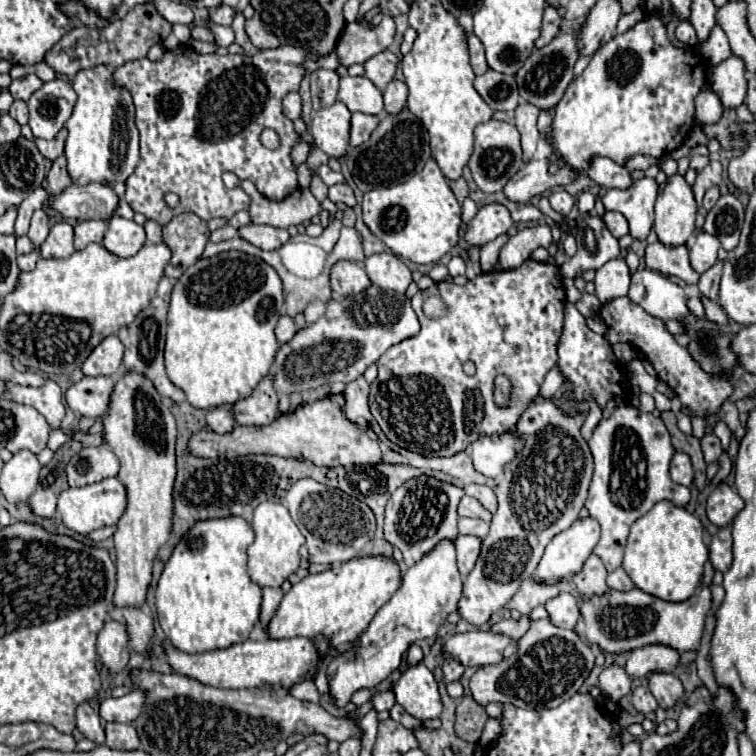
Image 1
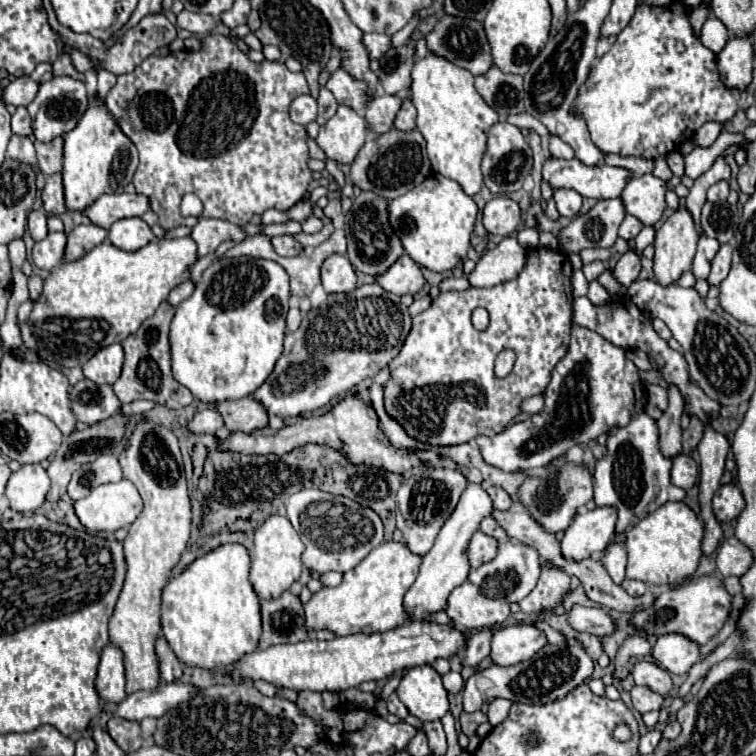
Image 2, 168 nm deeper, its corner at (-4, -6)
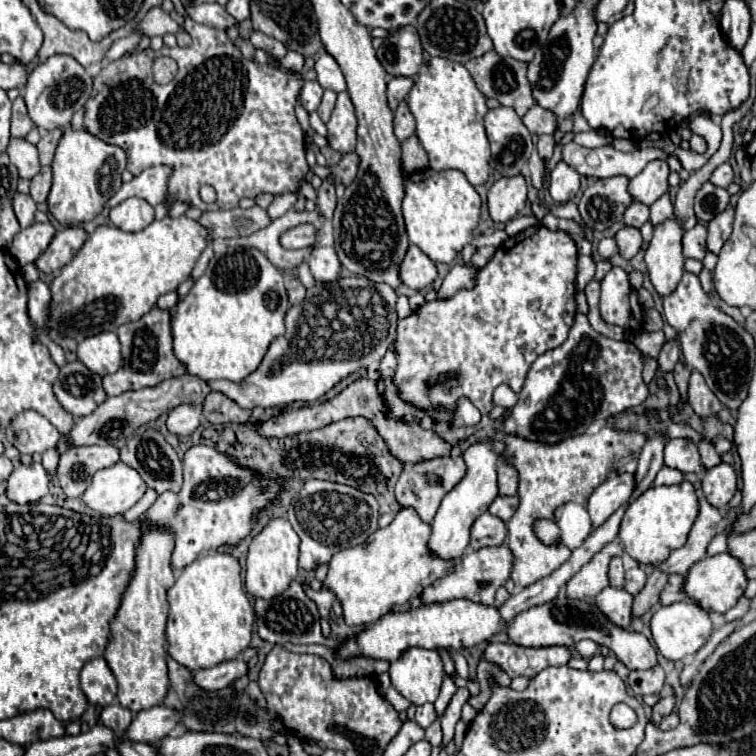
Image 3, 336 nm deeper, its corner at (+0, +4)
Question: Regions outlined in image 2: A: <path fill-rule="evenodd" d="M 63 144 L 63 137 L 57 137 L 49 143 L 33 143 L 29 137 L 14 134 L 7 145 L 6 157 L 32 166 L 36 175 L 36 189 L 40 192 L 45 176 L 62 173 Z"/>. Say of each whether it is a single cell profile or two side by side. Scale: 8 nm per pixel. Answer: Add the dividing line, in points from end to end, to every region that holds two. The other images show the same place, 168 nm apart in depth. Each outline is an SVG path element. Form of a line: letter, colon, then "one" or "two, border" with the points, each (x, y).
A: two, border (34, 143), (37, 165), (44, 176)

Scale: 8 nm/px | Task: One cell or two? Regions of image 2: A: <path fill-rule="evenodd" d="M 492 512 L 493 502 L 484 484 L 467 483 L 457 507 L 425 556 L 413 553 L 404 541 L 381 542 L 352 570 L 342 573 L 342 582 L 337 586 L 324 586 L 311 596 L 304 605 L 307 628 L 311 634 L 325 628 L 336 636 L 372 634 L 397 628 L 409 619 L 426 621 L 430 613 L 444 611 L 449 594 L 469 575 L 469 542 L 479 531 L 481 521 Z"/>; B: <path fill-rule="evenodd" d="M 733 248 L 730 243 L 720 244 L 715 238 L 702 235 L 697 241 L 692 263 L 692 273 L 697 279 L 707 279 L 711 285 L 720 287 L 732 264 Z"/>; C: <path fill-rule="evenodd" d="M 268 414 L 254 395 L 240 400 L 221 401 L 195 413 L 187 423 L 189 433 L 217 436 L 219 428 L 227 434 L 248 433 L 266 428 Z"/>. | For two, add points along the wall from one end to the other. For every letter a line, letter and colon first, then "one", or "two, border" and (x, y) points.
A: two, border (422, 557), (416, 578), (403, 597), (405, 612), (410, 618)
B: two, border (720, 244), (712, 258), (707, 278)
C: two, border (213, 405), (222, 418), (225, 429)

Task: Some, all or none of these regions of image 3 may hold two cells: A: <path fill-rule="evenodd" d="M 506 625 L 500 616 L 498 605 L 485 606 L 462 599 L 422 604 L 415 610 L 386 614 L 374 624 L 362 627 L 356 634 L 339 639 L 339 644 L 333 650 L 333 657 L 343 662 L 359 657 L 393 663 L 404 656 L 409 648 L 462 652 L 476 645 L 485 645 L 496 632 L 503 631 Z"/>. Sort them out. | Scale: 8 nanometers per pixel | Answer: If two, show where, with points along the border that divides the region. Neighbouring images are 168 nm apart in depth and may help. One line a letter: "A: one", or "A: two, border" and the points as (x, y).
A: one

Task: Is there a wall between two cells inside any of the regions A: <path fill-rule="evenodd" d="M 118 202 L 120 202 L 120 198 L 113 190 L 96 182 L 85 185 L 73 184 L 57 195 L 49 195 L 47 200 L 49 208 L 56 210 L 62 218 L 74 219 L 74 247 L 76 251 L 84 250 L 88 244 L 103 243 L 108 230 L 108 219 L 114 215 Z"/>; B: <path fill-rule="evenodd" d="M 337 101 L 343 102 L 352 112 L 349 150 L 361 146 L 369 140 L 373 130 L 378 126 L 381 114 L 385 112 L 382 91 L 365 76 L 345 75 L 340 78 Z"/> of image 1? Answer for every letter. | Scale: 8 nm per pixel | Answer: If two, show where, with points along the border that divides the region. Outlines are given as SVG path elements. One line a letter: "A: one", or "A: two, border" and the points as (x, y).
A: two, border (107, 221), (102, 219), (86, 219), (75, 222)
B: two, border (352, 113), (360, 111), (380, 115)

